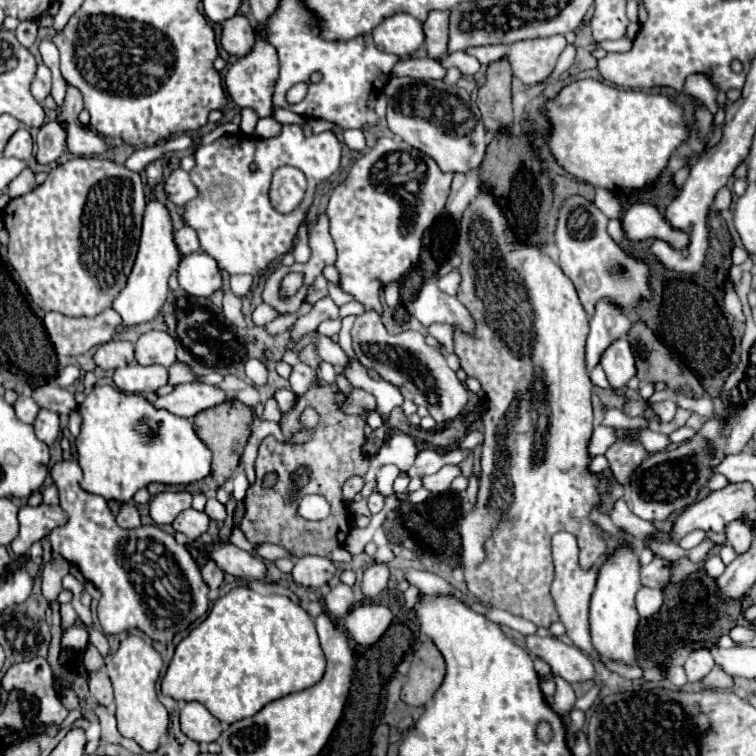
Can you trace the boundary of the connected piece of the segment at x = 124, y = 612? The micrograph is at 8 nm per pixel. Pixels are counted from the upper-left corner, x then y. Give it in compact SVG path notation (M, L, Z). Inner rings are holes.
M76 460L56 462L50 470L50 476L60 492L60 508L68 514L68 522L64 526L58 526L50 534L52 550L62 554L70 562L76 562L84 578L94 582L96 588L102 592L102 598L98 602L98 620L106 634L126 634L128 630L138 628L150 640L170 644L178 632L188 630L196 620L200 620L208 612L208 586L204 584L190 552L180 546L172 534L160 530L156 524L140 526L134 530L118 528L106 500L102 496L88 494L78 486L82 470Z

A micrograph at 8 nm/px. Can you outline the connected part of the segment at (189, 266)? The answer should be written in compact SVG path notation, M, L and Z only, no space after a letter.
M208 254L184 256L178 266L178 284L192 296L212 296L222 288L222 270Z

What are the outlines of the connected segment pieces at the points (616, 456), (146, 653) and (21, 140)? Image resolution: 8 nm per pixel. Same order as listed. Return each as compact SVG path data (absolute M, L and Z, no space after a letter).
M618 440L608 452L606 458L610 462L610 470L612 470L612 478L628 484L632 472L640 466L640 462L648 456L648 452L640 446L640 444L628 444Z
M128 636L120 644L120 648L112 654L112 660L106 664L106 670L114 686L116 720L120 734L124 738L136 740L142 750L156 752L160 746L160 738L168 736L168 724L170 724L168 710L162 706L156 694L156 680L162 670L160 654L142 638Z
M20 128L8 140L4 156L14 156L18 160L30 160L32 158L32 146L34 146L34 142L32 142L32 136L30 136L28 128Z

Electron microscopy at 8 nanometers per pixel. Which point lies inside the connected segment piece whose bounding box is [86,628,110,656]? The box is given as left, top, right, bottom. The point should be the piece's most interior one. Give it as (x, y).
(97, 639)

